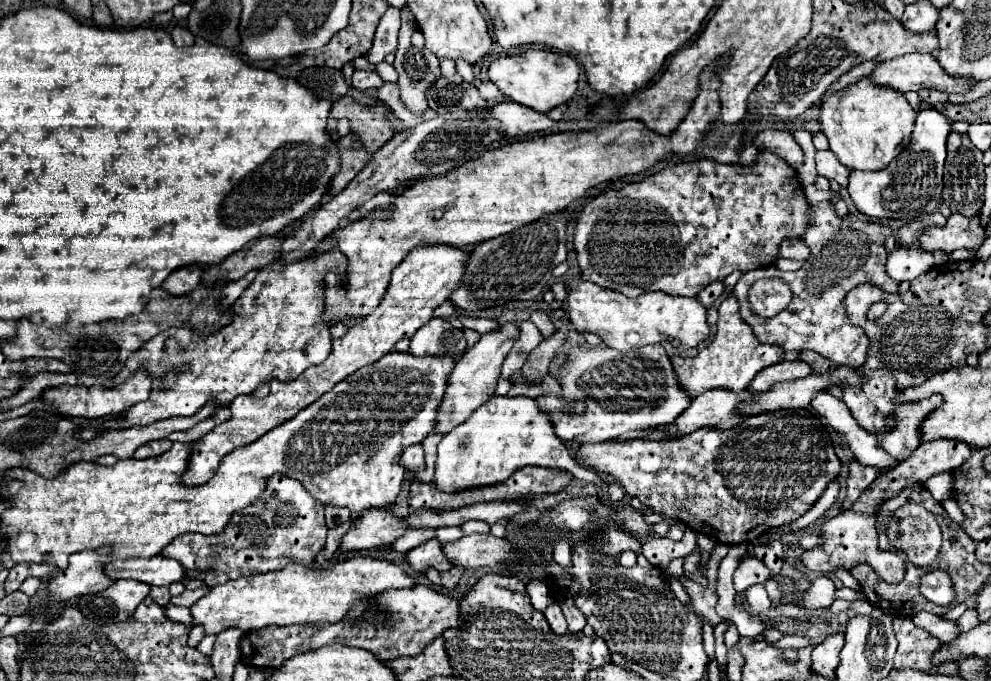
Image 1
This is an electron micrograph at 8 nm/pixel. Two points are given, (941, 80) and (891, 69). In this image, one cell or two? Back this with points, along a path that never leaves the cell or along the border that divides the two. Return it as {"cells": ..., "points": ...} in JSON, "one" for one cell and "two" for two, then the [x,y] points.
{"cells":"one","points":[[916,76]]}

